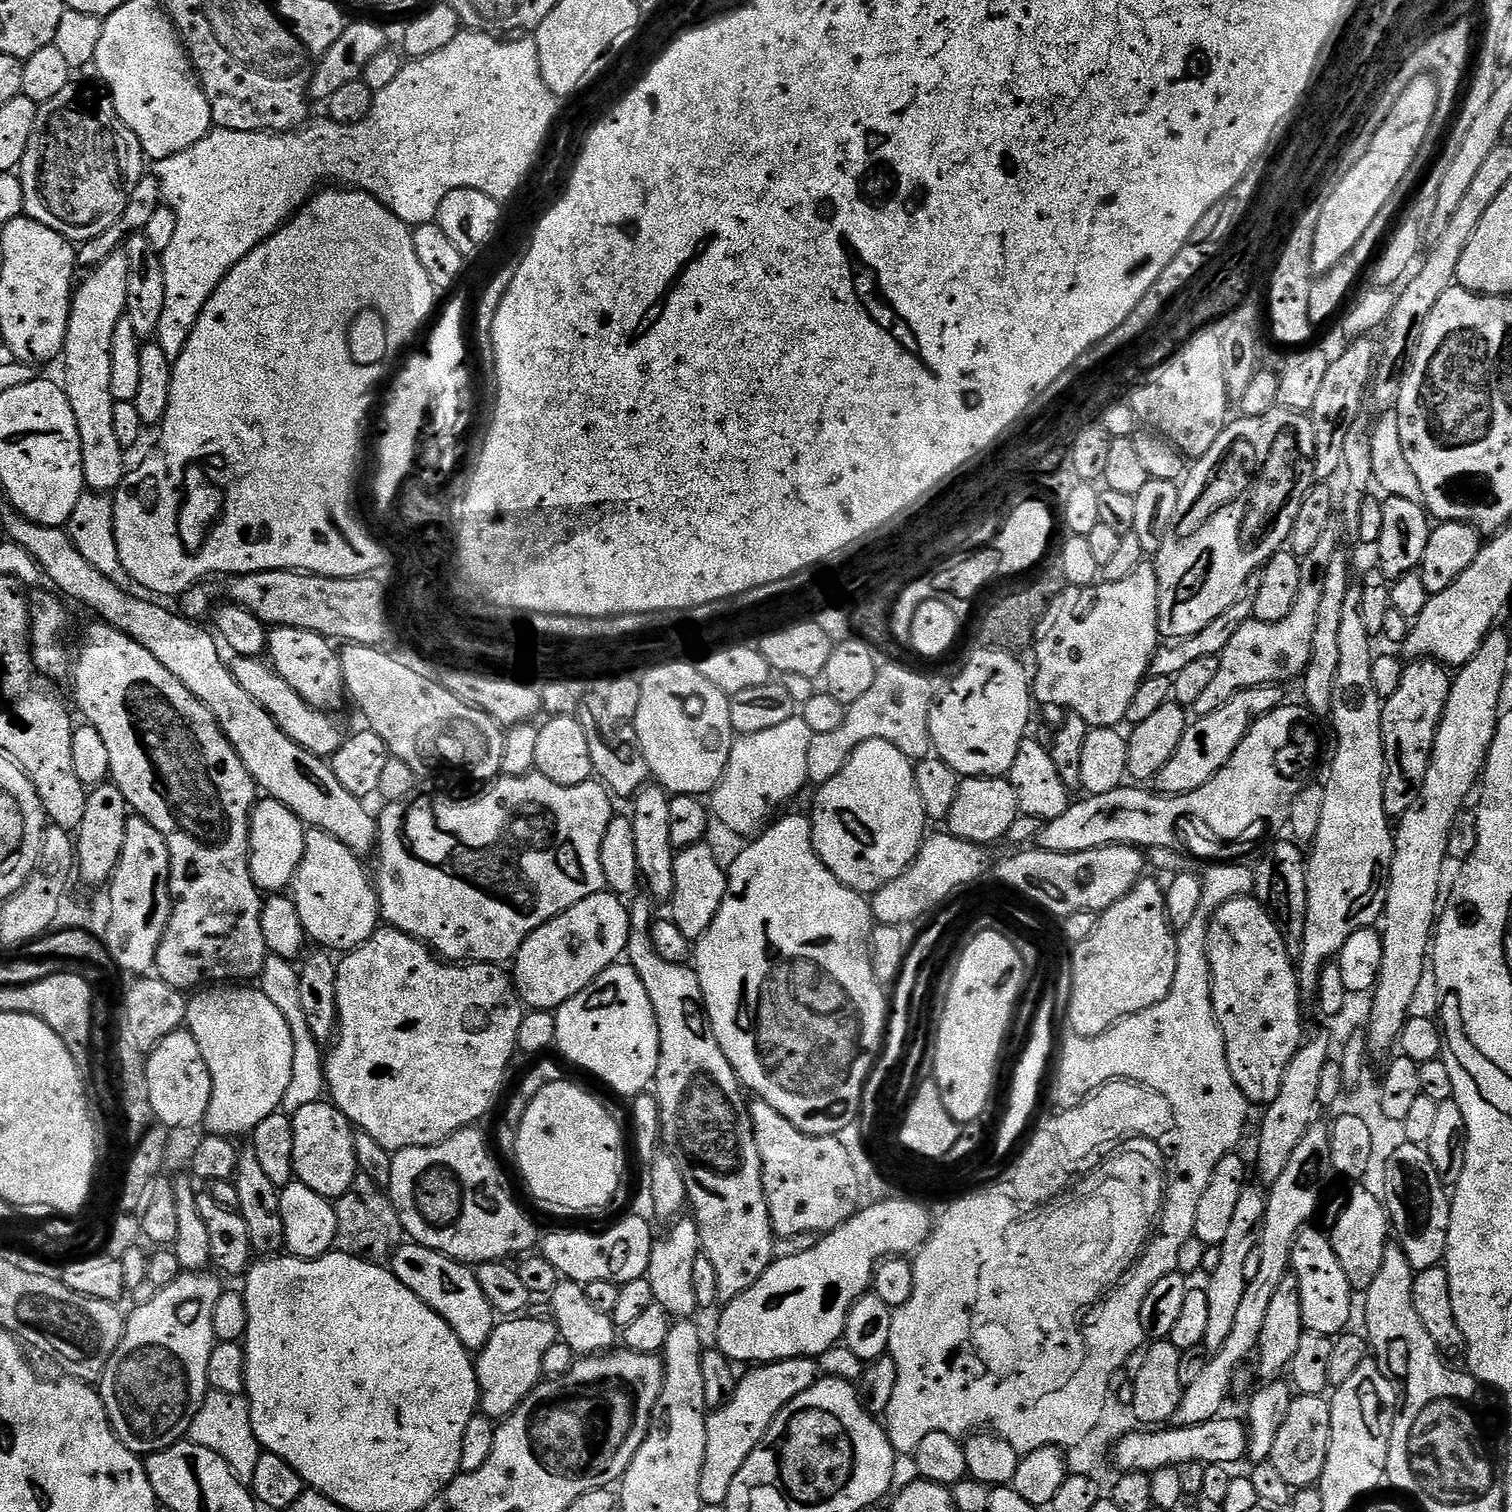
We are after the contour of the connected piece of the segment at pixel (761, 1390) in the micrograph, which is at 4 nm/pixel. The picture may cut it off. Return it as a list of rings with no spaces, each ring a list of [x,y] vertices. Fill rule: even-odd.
[[[801,1358],[749,1367],[745,1371],[749,1372],[737,1379],[731,1396],[719,1408],[707,1413],[706,1458],[702,1462],[702,1482],[698,1482],[698,1494],[705,1506],[727,1505],[734,1474],[742,1470],[746,1458],[750,1458],[750,1454],[762,1442],[776,1415],[791,1400],[798,1398],[798,1394],[810,1390],[810,1386],[816,1383],[816,1364],[815,1359]]]

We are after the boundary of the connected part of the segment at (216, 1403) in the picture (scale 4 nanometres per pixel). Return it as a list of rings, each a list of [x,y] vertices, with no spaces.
[[[209,1391],[198,1414],[194,1414],[192,1425],[188,1427],[187,1439],[193,1444],[214,1450],[214,1454],[226,1461],[242,1483],[251,1485],[262,1449],[258,1438],[254,1438],[247,1395]]]

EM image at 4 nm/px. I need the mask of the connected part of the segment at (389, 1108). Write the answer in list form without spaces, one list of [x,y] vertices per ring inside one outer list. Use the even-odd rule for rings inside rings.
[[[387,926],[377,927],[368,941],[362,946],[351,949],[348,956],[336,965],[338,978],[338,1035],[335,1037],[332,1049],[323,1057],[324,1083],[331,1103],[336,1105],[342,1114],[361,1133],[369,1135],[376,1143],[380,1143],[388,1152],[395,1154],[403,1148],[414,1146],[430,1146],[445,1140],[447,1136],[475,1125],[492,1108],[500,1087],[504,1084],[504,1075],[508,1072],[508,1063],[512,1055],[517,1055],[516,1039],[518,1026],[522,1026],[522,1018],[526,1011],[525,1005],[516,994],[516,985],[504,973],[505,969],[498,964],[473,964],[471,962],[445,962],[427,944],[416,940],[397,928]]]

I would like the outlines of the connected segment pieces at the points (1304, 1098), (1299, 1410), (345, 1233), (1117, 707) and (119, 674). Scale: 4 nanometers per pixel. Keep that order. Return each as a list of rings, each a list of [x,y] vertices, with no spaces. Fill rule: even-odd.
[[[1314,1038],[1305,1039],[1286,1066],[1278,1098],[1274,1098],[1271,1104],[1263,1109],[1264,1121],[1260,1124],[1260,1141],[1256,1144],[1256,1168],[1254,1164],[1254,1172],[1255,1175],[1256,1172],[1260,1175],[1261,1185],[1270,1186],[1278,1182],[1278,1178],[1282,1178],[1282,1170],[1286,1170],[1290,1154],[1294,1154],[1298,1142],[1302,1142],[1302,1138],[1317,1119],[1318,1074],[1322,1074],[1322,1066],[1328,1063],[1330,1056],[1327,1042],[1322,1038]]]
[[[1297,1395],[1290,1406],[1290,1414],[1286,1414],[1286,1422],[1282,1422],[1282,1430],[1278,1430],[1278,1438],[1274,1438],[1274,1450],[1271,1454],[1272,1465],[1282,1474],[1282,1478],[1294,1490],[1319,1485],[1322,1470],[1326,1470],[1326,1454],[1330,1446],[1330,1414],[1332,1405],[1324,1396]]]
[[[363,1174],[357,1175],[351,1190],[334,1204],[338,1218],[335,1247],[361,1260],[380,1262],[391,1257],[405,1239],[404,1228],[400,1225],[398,1214],[392,1205],[392,1197],[387,1191]]]
[[[1145,562],[1134,570],[1134,574],[1122,578],[1122,582],[1110,582],[1109,584],[1097,582],[1087,588],[1065,587],[1054,604],[1054,611],[1049,615],[1044,629],[1039,631],[1035,641],[1036,648],[1036,672],[1034,668],[1034,700],[1037,705],[1055,706],[1060,710],[1067,710],[1073,716],[1081,716],[1088,723],[1089,728],[1116,728],[1126,721],[1126,710],[1130,710],[1130,702],[1134,694],[1138,694],[1138,686],[1149,675],[1152,667],[1152,655],[1156,652],[1162,637],[1158,626],[1158,574],[1156,565]]]
[[[92,623],[96,624],[90,625],[85,630],[84,641],[80,644],[80,653],[76,656],[76,665],[72,668],[72,696],[76,699],[77,708],[75,711],[77,713],[80,711],[84,715],[83,719],[92,724],[94,730],[98,730],[98,734],[101,736],[102,743],[110,754],[111,783],[115,784],[118,790],[122,790],[129,809],[135,815],[146,818],[146,822],[150,822],[150,826],[154,826],[154,830],[158,830],[158,834],[162,834],[162,838],[166,838],[166,846],[170,850],[168,885],[172,895],[172,913],[168,919],[166,930],[162,934],[162,942],[158,946],[155,975],[185,994],[203,989],[205,986],[255,981],[263,970],[263,964],[270,953],[262,938],[262,922],[260,921],[262,893],[257,888],[248,865],[248,819],[252,816],[252,808],[258,799],[258,789],[254,778],[250,778],[246,766],[242,766],[242,758],[238,758],[234,746],[230,746],[230,742],[224,731],[218,726],[214,714],[210,714],[210,710],[206,710],[206,706],[202,706],[202,702],[198,702],[198,698],[194,698],[194,694],[190,694],[190,690],[186,690],[186,686],[182,686],[182,682],[178,682],[178,678],[174,678],[174,674],[170,674],[170,670],[166,670],[166,666],[162,666],[162,662],[158,662],[158,658],[154,658],[154,654],[150,654],[150,650],[146,650],[146,646],[134,642],[134,638],[122,634],[108,624]]]

